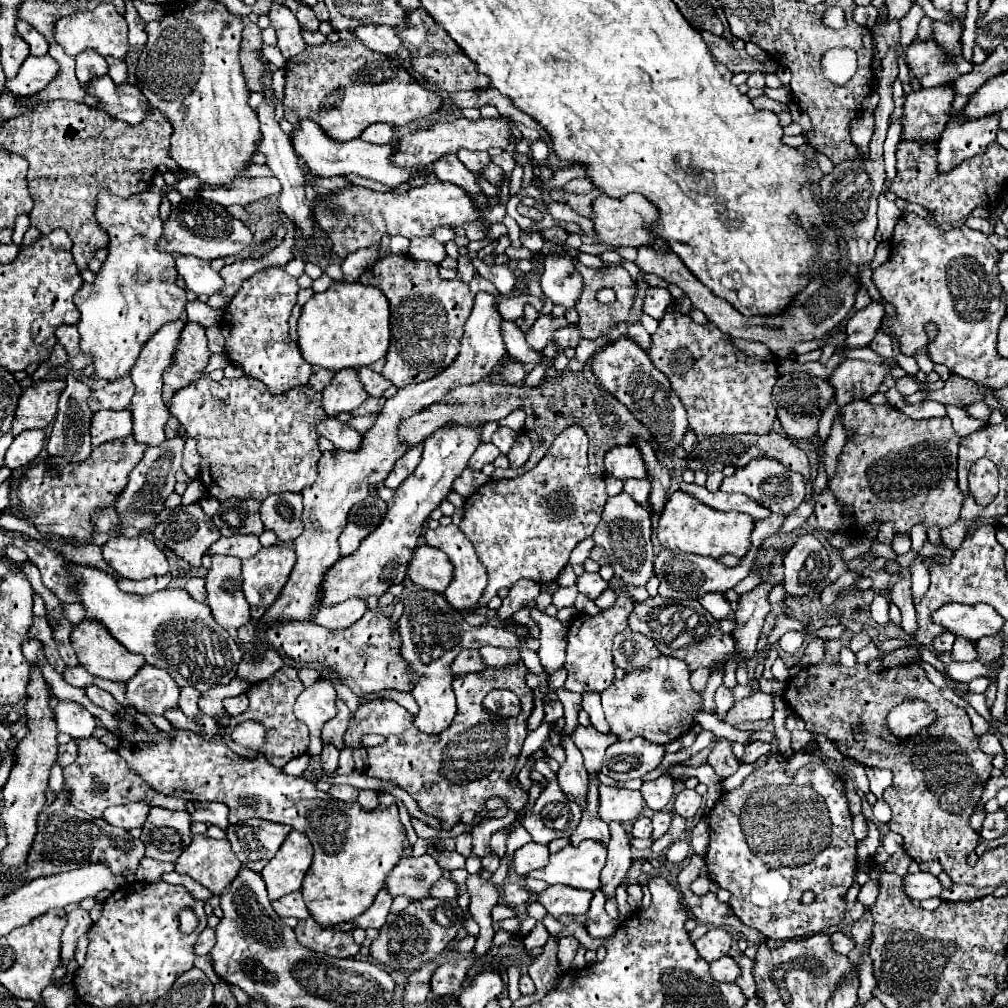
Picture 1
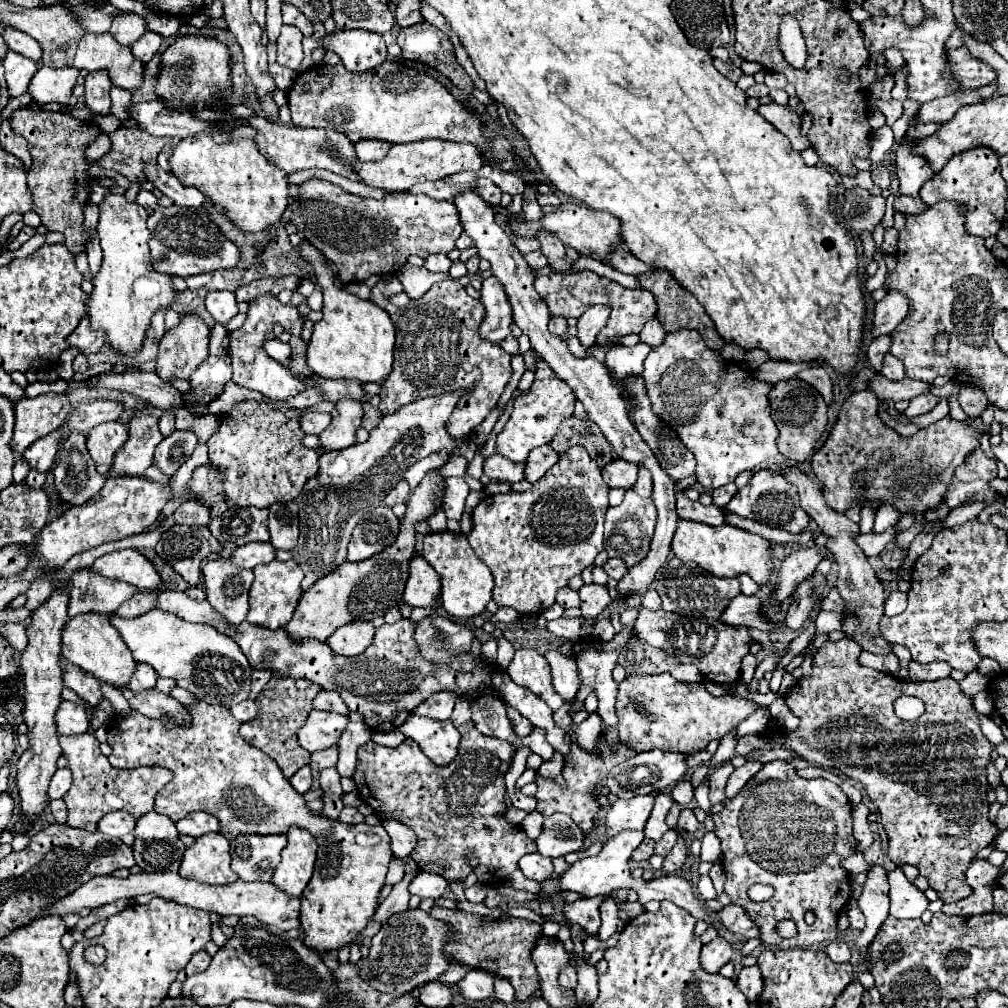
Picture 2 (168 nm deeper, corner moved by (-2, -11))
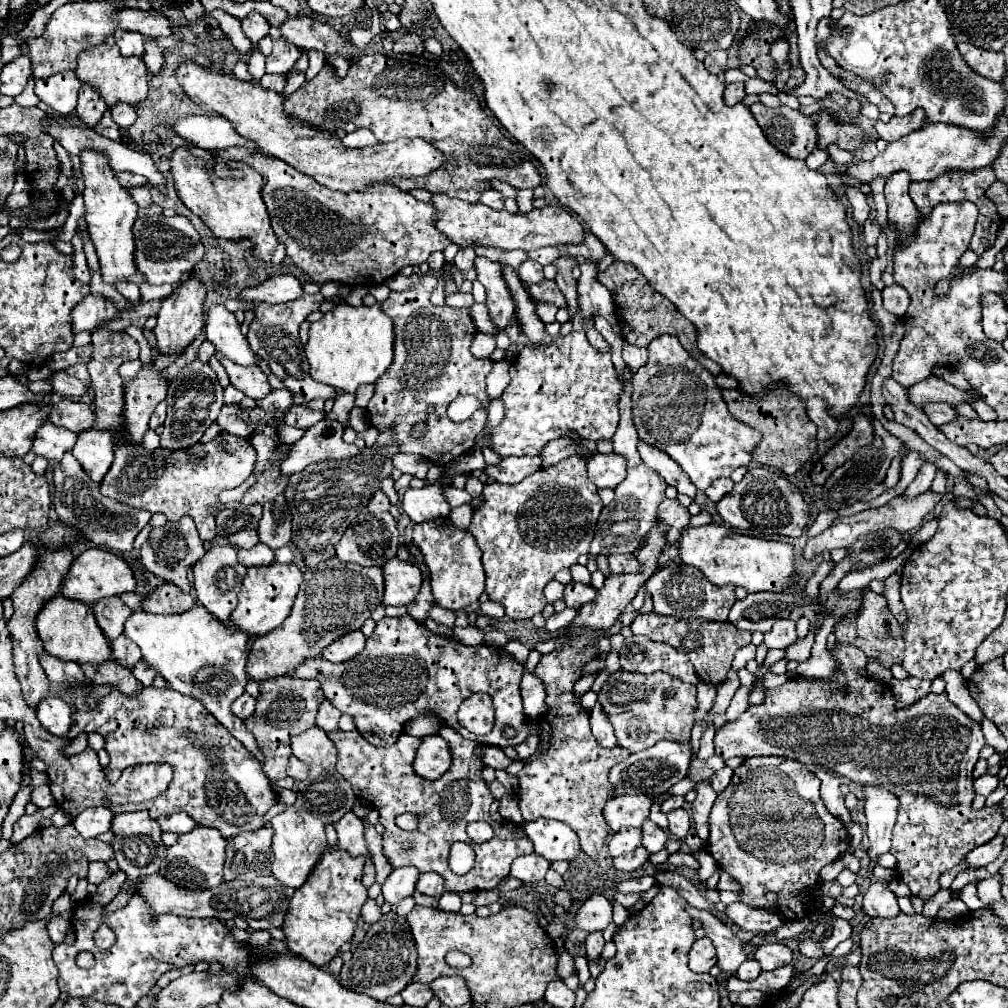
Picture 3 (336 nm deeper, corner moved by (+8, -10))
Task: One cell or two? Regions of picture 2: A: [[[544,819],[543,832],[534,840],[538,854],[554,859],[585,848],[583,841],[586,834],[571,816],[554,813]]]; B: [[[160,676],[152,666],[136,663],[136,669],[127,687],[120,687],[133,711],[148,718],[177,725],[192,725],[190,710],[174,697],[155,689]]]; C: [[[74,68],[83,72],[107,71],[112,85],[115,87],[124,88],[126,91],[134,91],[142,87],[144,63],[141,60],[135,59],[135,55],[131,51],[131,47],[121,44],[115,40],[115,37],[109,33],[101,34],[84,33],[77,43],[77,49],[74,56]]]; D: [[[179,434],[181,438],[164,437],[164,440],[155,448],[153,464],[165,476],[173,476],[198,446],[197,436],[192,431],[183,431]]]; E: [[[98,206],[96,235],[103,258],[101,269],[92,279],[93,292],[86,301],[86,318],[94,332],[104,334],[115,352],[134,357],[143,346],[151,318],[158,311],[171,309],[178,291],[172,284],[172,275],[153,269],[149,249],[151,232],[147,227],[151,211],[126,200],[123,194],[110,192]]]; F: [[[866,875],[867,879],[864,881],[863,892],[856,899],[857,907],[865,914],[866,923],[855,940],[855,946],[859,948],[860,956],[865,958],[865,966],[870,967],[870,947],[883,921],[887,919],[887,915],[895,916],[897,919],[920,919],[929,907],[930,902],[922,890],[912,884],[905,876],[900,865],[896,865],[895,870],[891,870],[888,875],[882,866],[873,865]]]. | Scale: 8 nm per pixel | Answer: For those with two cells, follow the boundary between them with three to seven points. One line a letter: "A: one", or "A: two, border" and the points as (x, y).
A: one
B: two, border (125, 687), (134, 692), (154, 689)
C: one
D: one
E: one
F: two, border (887, 875), (887, 895), (889, 914)

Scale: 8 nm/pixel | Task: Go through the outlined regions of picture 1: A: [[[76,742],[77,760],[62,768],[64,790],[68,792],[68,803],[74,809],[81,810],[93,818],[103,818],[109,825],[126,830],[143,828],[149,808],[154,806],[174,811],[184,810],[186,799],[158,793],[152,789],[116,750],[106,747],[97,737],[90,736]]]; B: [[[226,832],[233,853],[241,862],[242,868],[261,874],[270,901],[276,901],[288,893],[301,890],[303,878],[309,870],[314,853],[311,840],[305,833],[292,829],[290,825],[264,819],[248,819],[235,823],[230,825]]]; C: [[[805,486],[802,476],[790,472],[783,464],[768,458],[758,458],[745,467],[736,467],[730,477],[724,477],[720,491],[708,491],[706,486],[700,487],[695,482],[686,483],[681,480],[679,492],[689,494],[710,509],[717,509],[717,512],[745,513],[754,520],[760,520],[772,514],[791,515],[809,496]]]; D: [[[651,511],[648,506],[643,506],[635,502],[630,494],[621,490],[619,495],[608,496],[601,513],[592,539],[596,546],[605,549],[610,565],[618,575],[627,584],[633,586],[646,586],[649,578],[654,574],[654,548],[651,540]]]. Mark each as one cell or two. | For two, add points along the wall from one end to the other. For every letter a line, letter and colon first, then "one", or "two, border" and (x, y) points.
A: two, border (150, 807), (143, 801), (110, 805), (102, 811), (102, 817)
B: two, border (292, 829), (282, 841), (278, 850), (263, 866), (260, 873)
C: two, border (720, 491), (742, 493), (772, 513)
D: one

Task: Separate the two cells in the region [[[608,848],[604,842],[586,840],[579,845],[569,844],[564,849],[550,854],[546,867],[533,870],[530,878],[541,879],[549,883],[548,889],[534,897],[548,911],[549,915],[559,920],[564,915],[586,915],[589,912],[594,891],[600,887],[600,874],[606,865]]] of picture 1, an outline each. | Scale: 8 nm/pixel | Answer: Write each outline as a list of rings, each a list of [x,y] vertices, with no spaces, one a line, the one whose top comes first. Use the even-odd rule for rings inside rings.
[[[586,840],[579,845],[569,844],[550,854],[546,867],[533,870],[528,877],[546,881],[549,886],[560,884],[594,892],[600,887],[600,874],[607,857],[604,842]]]
[[[555,884],[534,897],[534,900],[545,907],[549,915],[559,920],[564,915],[586,915],[593,897],[592,891]]]

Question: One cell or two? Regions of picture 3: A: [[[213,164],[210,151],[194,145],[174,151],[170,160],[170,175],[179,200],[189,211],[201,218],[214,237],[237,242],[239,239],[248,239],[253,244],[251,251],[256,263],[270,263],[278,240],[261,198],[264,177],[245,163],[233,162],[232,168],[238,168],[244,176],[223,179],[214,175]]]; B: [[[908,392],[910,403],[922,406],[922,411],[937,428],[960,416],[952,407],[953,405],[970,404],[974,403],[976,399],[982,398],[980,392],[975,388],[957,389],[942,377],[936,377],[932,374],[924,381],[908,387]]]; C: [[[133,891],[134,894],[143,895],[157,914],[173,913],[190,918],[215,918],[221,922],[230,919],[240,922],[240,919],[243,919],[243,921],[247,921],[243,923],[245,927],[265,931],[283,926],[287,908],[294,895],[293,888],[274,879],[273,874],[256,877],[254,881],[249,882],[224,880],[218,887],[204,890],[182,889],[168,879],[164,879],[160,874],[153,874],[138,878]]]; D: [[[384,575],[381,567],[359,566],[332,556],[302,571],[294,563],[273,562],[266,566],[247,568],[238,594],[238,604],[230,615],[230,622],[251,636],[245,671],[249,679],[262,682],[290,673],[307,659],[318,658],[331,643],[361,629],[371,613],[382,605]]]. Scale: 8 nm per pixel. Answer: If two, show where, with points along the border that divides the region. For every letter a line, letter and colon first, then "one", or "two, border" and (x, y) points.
A: one
B: two, border (952, 405), (945, 402), (930, 402), (922, 406)
C: one
D: two, border (302, 571), (302, 580), (284, 621), (269, 632), (251, 639)

